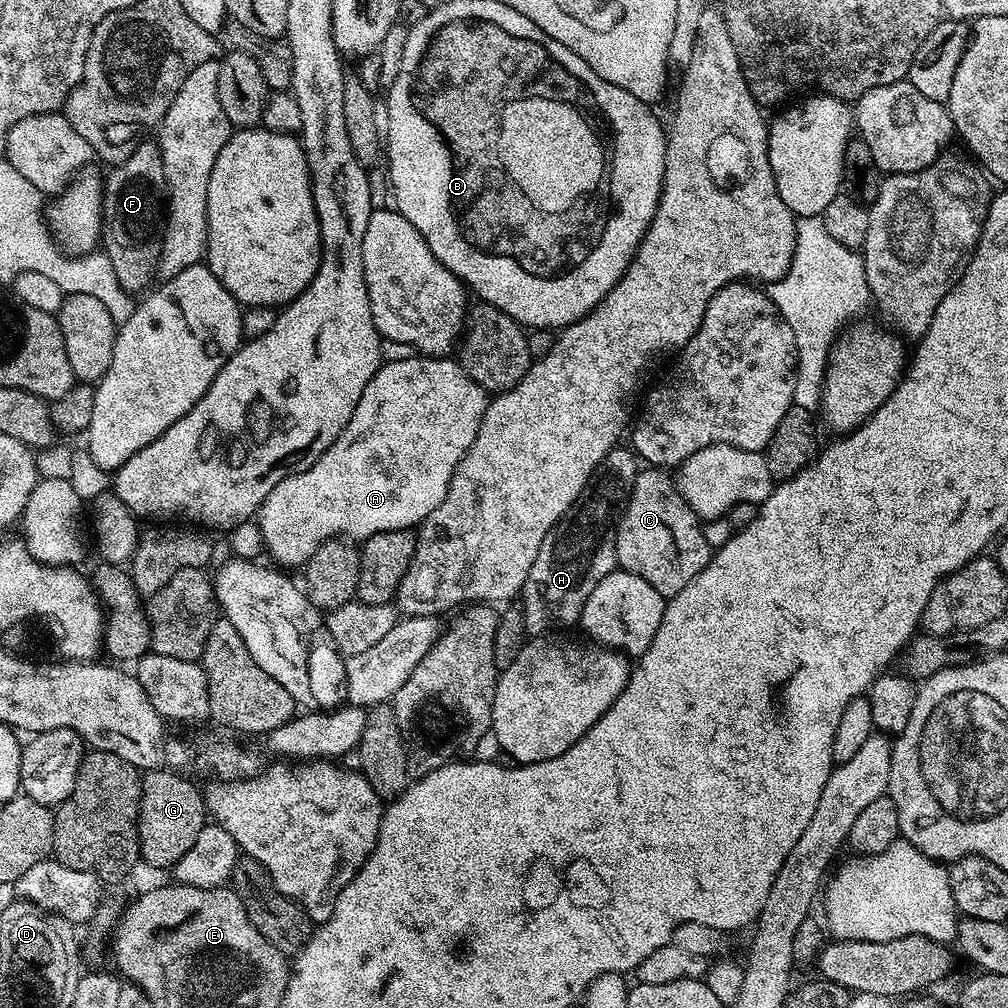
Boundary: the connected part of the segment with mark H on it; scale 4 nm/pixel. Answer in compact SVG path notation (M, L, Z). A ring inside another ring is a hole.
M617 446L608 453L608 457L599 464L588 479L588 485L580 491L580 496L570 506L570 510L542 538L542 550L538 550L538 558L534 558L534 566L530 566L530 574L524 583L522 593L522 609L525 618L525 630L532 638L545 635L547 628L555 624L573 624L579 621L586 598L594 594L594 586L606 578L617 567L616 563L616 525L628 505L632 487L636 481L638 460L631 447Z

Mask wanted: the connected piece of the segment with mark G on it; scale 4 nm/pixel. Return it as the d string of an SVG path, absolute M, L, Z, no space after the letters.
M149 768L141 775L140 857L152 868L171 869L198 839L206 823L206 796L179 771Z

